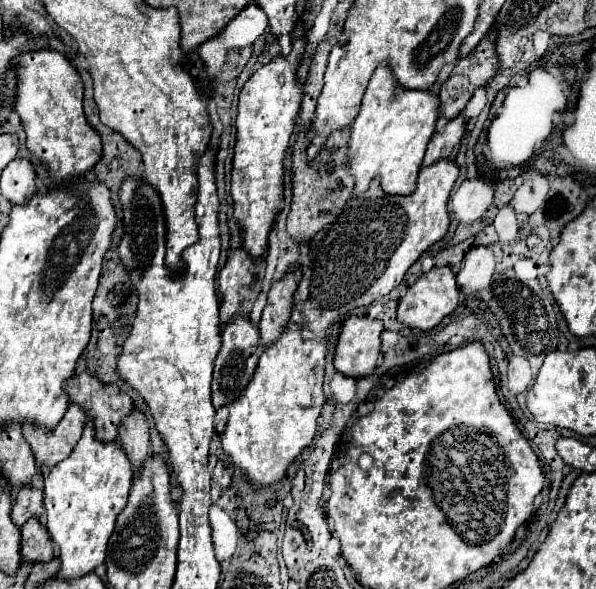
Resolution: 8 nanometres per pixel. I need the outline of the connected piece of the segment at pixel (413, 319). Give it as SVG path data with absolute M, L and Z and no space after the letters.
M434 267L430 273L424 273L414 285L408 287L408 293L398 303L398 321L406 327L430 331L444 317L448 317L460 305L460 289L450 267Z

